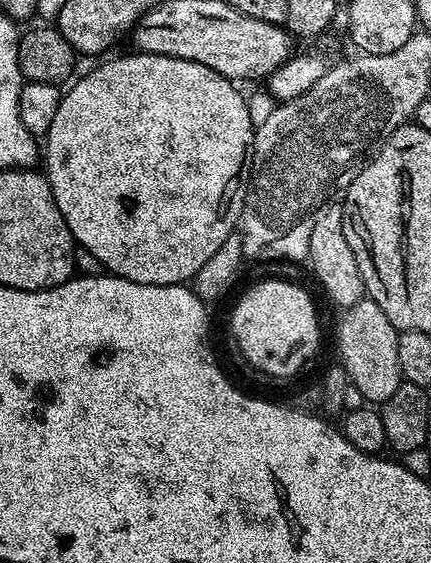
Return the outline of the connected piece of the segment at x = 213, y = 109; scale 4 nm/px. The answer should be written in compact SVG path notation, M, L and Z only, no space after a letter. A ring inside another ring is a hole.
M132 54L121 55L118 59L106 58L101 61L106 63L87 72L81 80L78 78L68 88L70 91L62 94L55 121L51 121L49 134L43 139L43 174L51 185L59 213L63 213L63 221L67 221L67 229L71 229L76 246L89 249L102 262L108 274L139 285L185 285L193 280L199 269L203 269L204 263L216 253L219 245L223 245L223 241L227 241L229 235L234 234L238 226L245 204L247 172L251 167L255 118L249 112L244 97L237 92L238 84L215 73L215 69L170 55Z

